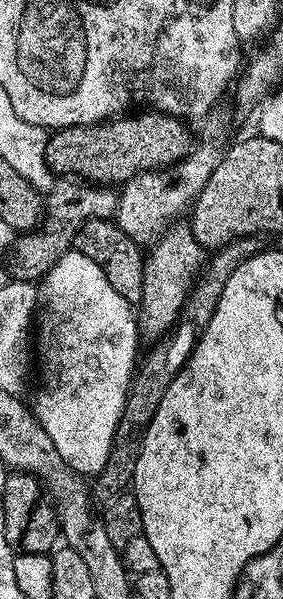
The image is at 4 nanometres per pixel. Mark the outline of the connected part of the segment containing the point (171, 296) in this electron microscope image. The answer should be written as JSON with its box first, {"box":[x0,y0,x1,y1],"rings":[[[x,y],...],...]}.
{"box":[137,227,200,342],"rings":[[[171,227],[162,239],[149,249],[148,255],[145,257],[144,290],[137,321],[139,333],[145,339],[147,336],[147,341],[150,342],[165,337],[177,324],[178,318],[182,314],[182,308],[186,304],[186,298],[196,283],[200,245],[194,239],[194,234],[189,227],[178,227]]]}

